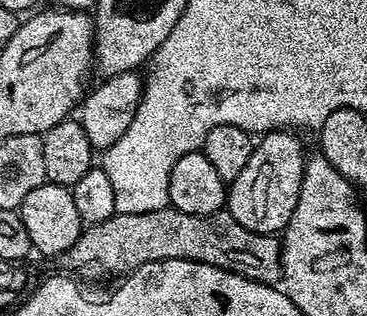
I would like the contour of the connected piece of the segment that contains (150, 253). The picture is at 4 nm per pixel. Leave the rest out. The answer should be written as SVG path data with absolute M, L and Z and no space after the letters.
M170 206L163 210L151 210L147 214L119 212L111 218L107 218L107 222L88 225L82 231L79 239L59 257L59 263L66 268L62 269L82 281L109 280L112 276L121 278L147 262L159 262L160 260L203 262L264 284L276 285L281 279L280 239L276 235L259 234L247 230L247 226L239 226L239 222L235 222L235 218L231 218L231 214L227 210L215 214L183 214L183 210Z

